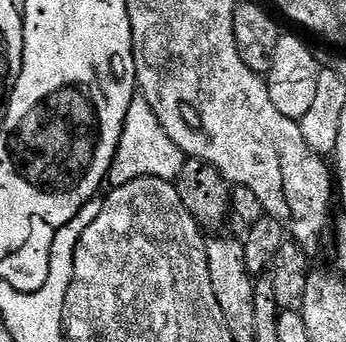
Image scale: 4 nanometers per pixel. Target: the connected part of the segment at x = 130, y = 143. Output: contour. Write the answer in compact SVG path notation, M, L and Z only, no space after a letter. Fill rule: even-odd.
M140 96L131 100L131 108L127 108L127 120L123 128L123 136L119 140L119 148L115 152L115 160L109 169L107 179L110 187L122 186L136 178L164 178L175 180L181 174L187 161L186 154L163 132L151 104Z

